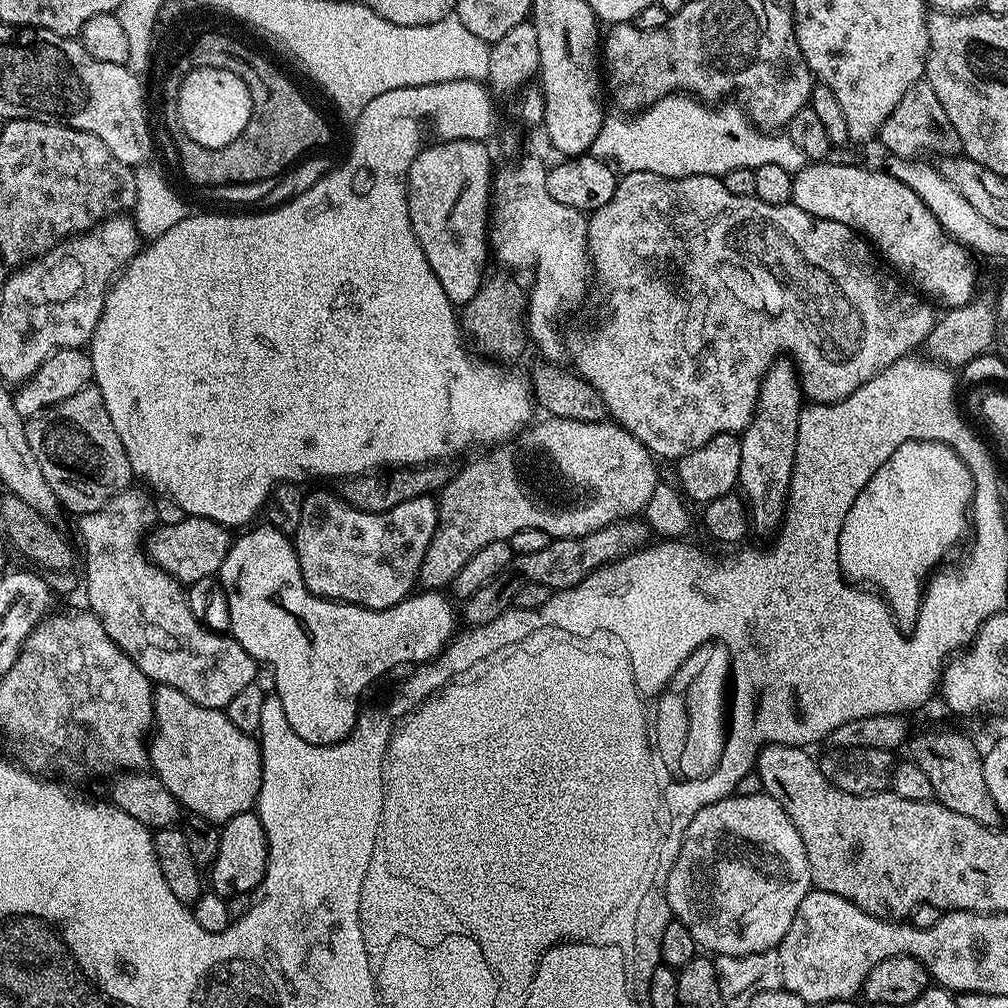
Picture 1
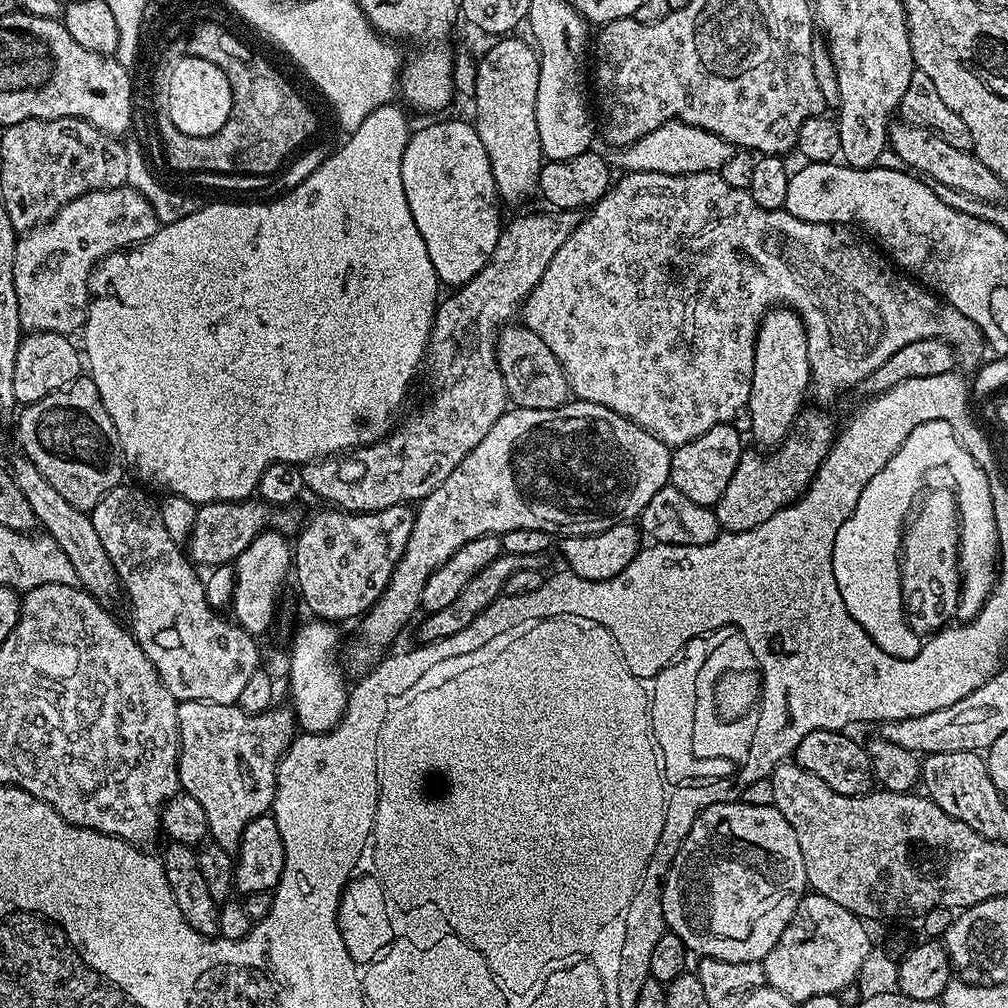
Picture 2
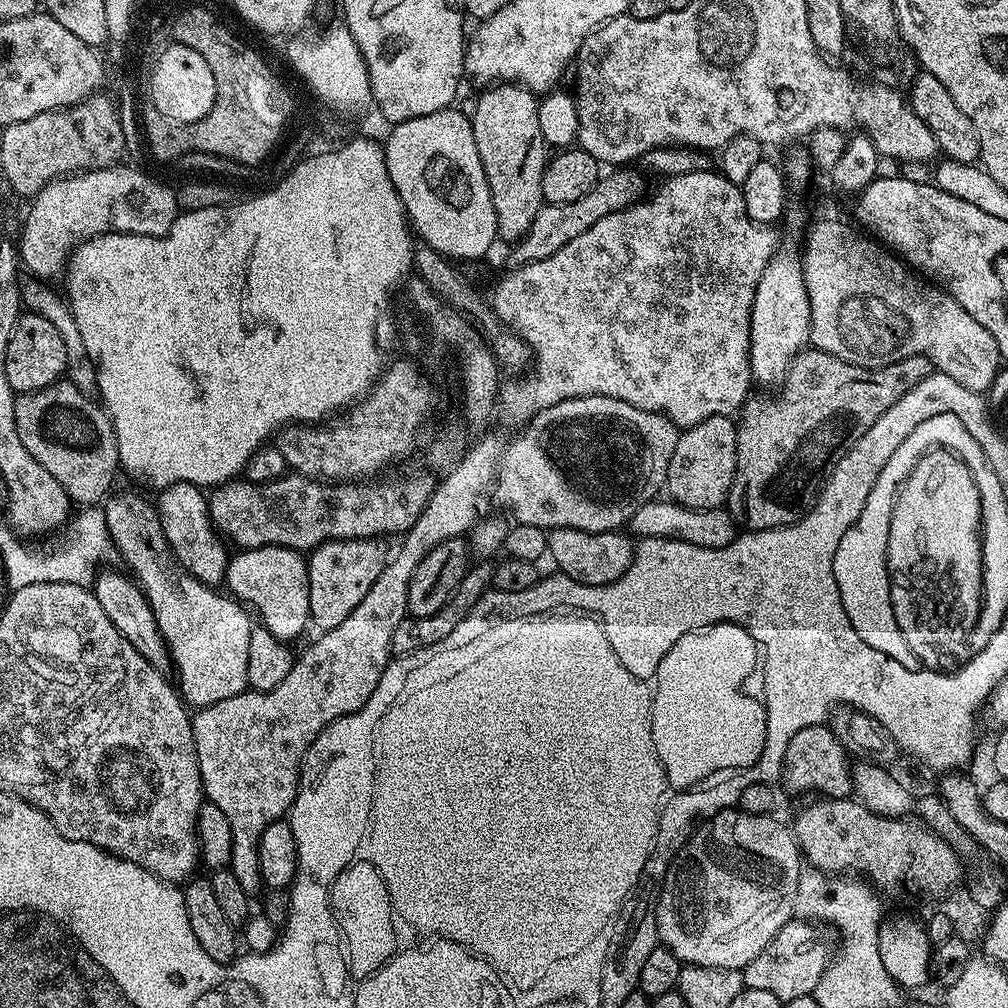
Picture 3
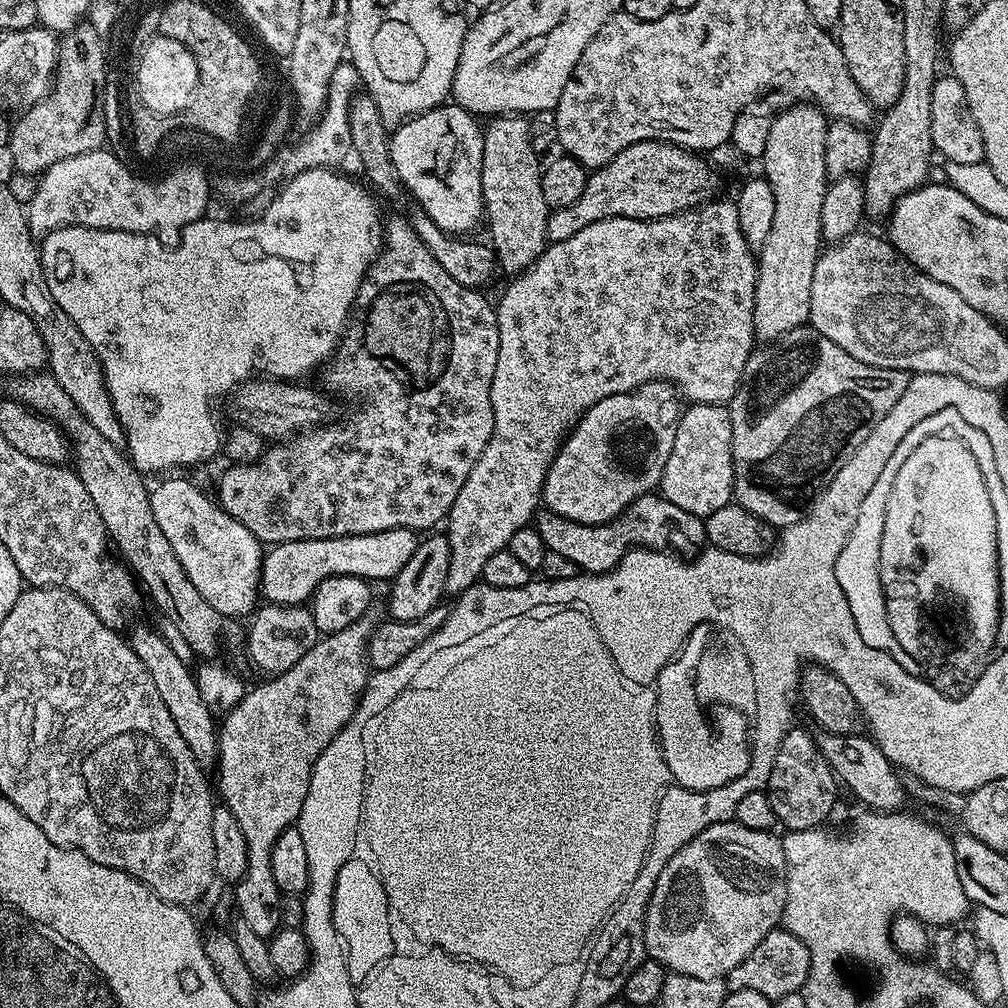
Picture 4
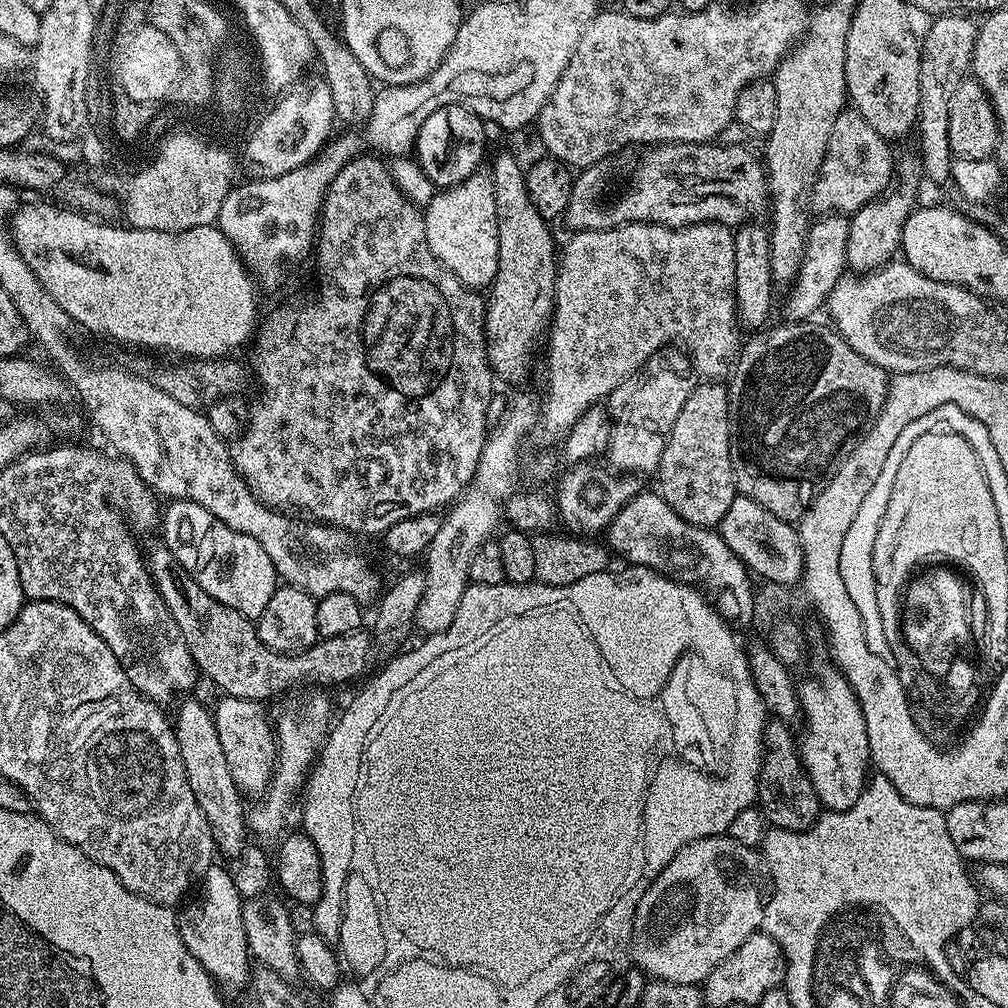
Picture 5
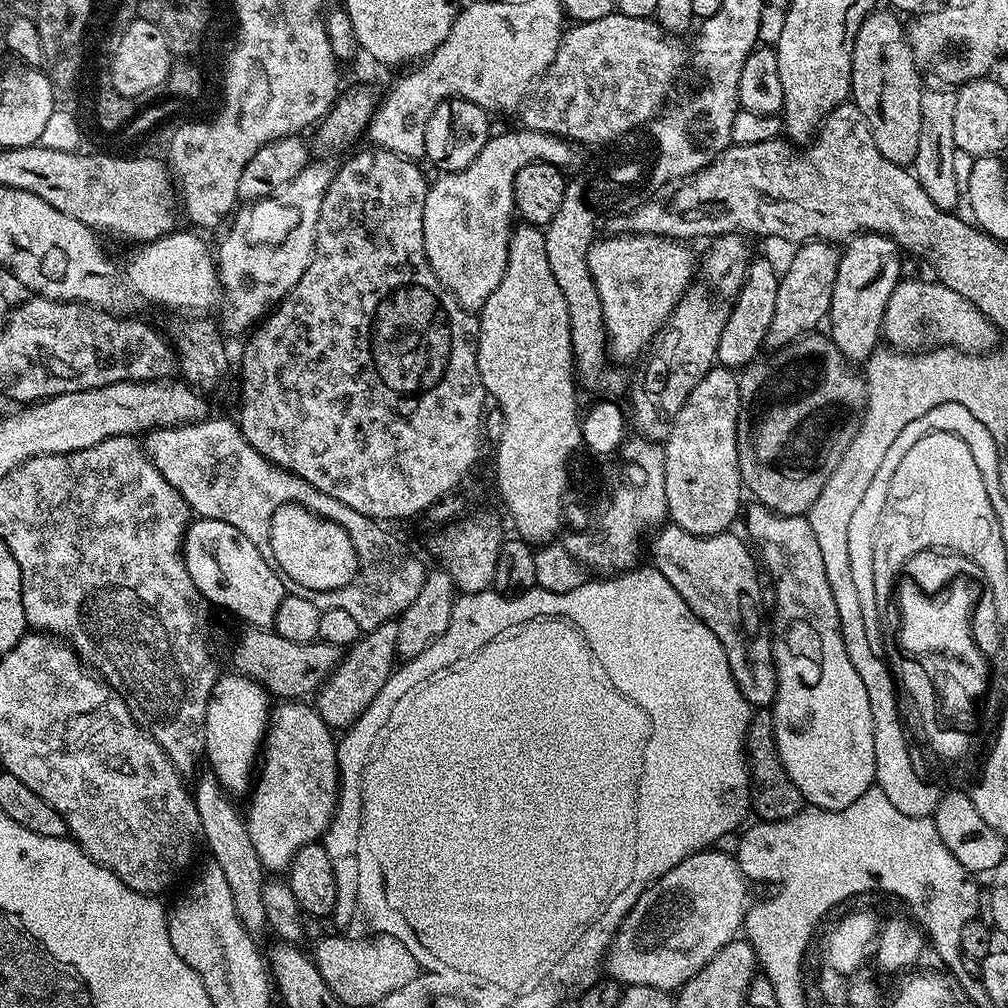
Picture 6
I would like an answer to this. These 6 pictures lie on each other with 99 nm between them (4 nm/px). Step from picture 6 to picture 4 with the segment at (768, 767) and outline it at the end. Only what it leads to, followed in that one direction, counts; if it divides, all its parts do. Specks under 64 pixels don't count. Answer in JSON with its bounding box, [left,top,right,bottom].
[766,726,837,832]

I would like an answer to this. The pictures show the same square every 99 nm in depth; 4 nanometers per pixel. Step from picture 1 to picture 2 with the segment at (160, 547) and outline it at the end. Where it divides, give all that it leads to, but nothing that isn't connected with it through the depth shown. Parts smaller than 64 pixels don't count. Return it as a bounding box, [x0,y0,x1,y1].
[186,498,302,565]

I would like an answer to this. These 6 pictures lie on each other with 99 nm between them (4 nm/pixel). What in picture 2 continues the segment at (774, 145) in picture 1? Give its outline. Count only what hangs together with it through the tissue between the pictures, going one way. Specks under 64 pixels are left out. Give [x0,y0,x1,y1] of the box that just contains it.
[610,120,733,176]

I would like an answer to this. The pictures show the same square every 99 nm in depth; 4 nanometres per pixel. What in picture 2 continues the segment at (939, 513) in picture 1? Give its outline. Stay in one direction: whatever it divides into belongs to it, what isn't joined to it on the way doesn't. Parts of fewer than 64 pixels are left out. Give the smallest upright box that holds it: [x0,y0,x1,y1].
[836,420,999,660]

